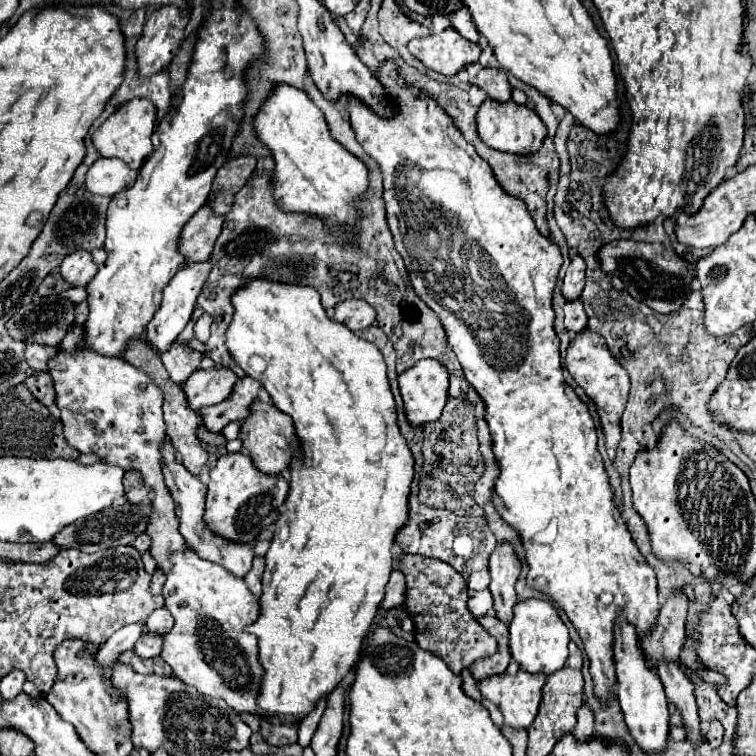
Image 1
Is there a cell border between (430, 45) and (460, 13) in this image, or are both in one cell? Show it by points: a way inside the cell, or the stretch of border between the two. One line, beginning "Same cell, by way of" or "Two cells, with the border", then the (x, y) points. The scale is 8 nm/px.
Two cells, with the border (451, 27), (452, 29), (455, 29), (456, 33), (459, 33), (461, 36), (463, 36), (463, 38), (466, 38), (471, 42), (481, 42)

